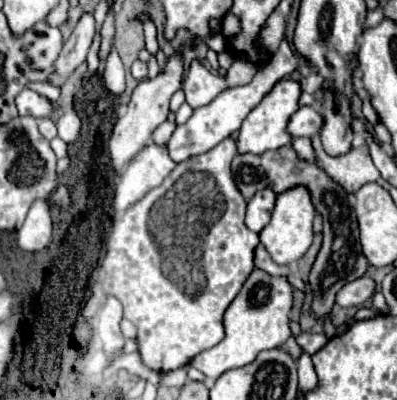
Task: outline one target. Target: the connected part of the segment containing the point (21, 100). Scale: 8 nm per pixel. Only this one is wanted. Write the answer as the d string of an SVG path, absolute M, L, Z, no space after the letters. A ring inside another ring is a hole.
M22 90L16 96L16 106L20 110L20 116L34 116L34 118L44 118L54 114L60 106L56 102L52 102L50 98L34 92L34 90Z

